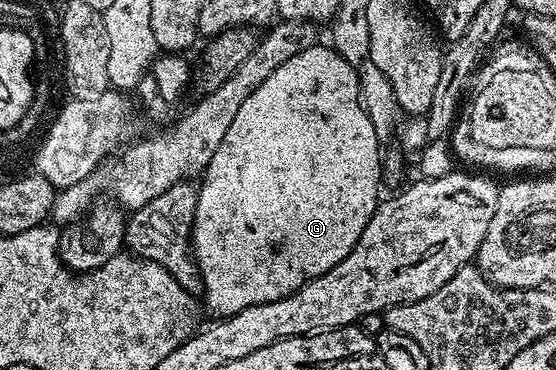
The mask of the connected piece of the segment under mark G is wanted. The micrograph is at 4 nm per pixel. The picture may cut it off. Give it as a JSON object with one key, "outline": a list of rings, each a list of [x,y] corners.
{"outline":[[[316,43],[316,44],[314,44],[314,45],[312,45],[312,46],[311,46],[311,47],[309,47],[309,48],[308,48],[308,49],[307,49],[307,50],[305,50],[305,51],[301,51],[301,53],[300,53],[300,54],[297,54],[297,55],[295,55],[295,56],[294,56],[294,57],[293,57],[293,58],[291,58],[291,59],[288,59],[288,60],[286,60],[286,61],[285,61],[285,63],[283,63],[283,64],[282,64],[282,65],[280,65],[280,66],[279,66],[279,67],[277,67],[277,69],[276,69],[276,70],[275,70],[275,71],[273,71],[273,73],[272,73],[272,74],[271,74],[271,75],[269,75],[269,79],[265,79],[265,81],[264,81],[264,82],[263,82],[263,83],[261,83],[261,85],[260,85],[260,86],[259,86],[259,87],[257,87],[257,89],[256,89],[256,90],[255,90],[255,91],[253,91],[253,93],[252,93],[252,94],[250,94],[250,95],[249,95],[249,97],[248,97],[248,98],[247,98],[247,99],[245,99],[245,103],[243,103],[243,104],[241,104],[241,107],[240,107],[240,108],[238,108],[238,112],[237,112],[237,115],[235,115],[235,116],[234,116],[234,118],[233,118],[233,123],[231,123],[231,124],[230,124],[230,126],[229,126],[229,131],[227,131],[227,132],[226,132],[226,134],[225,134],[225,137],[224,137],[224,139],[223,139],[223,140],[221,140],[221,145],[220,145],[220,147],[218,147],[218,149],[217,149],[217,151],[215,151],[215,152],[214,152],[214,154],[213,154],[213,159],[211,159],[211,160],[209,160],[209,165],[208,165],[208,167],[207,167],[207,169],[206,169],[206,170],[204,170],[204,172],[203,172],[203,173],[202,173],[202,174],[201,174],[201,180],[200,180],[200,181],[199,181],[199,182],[198,182],[198,185],[197,185],[197,188],[198,188],[198,191],[199,191],[199,198],[198,198],[198,199],[197,199],[197,211],[196,211],[196,212],[195,212],[195,218],[194,218],[194,219],[193,219],[193,231],[192,231],[192,232],[191,232],[191,247],[192,247],[192,250],[193,250],[193,260],[194,260],[194,262],[195,262],[195,264],[196,264],[196,265],[198,265],[198,267],[199,267],[199,271],[200,271],[200,273],[202,273],[202,274],[203,274],[203,291],[202,291],[202,294],[201,294],[201,297],[202,297],[202,300],[203,300],[203,301],[204,301],[204,302],[205,302],[205,305],[206,305],[206,301],[205,301],[205,300],[207,300],[207,305],[208,305],[208,307],[209,307],[209,308],[211,308],[211,309],[212,309],[212,311],[213,311],[213,312],[215,312],[215,314],[214,314],[214,316],[215,316],[215,317],[216,317],[216,318],[219,318],[219,319],[222,319],[222,318],[224,318],[224,317],[232,317],[232,316],[233,316],[233,315],[234,315],[234,313],[236,313],[236,312],[237,312],[237,311],[241,311],[241,310],[242,310],[242,309],[244,309],[244,308],[245,308],[245,307],[249,307],[249,306],[250,306],[250,305],[260,305],[260,304],[261,304],[261,303],[273,303],[273,302],[274,302],[274,301],[280,301],[280,300],[281,300],[281,299],[282,299],[282,297],[288,297],[288,295],[289,295],[289,294],[291,294],[291,293],[295,293],[295,292],[296,292],[296,291],[297,291],[297,290],[299,290],[299,288],[300,288],[300,287],[301,287],[301,286],[303,286],[303,284],[304,284],[304,283],[305,283],[305,282],[306,282],[306,281],[312,281],[312,279],[314,279],[314,278],[315,278],[315,277],[321,277],[321,276],[323,276],[323,274],[324,274],[324,273],[328,273],[328,272],[329,272],[329,271],[330,271],[330,270],[331,270],[331,268],[333,268],[333,266],[334,266],[334,265],[336,265],[336,264],[337,264],[337,263],[341,263],[341,259],[345,259],[345,255],[349,255],[349,251],[350,251],[350,250],[351,250],[351,249],[352,249],[352,247],[354,247],[354,245],[355,245],[355,244],[356,244],[356,243],[357,243],[357,239],[361,239],[361,231],[365,231],[365,223],[369,223],[369,219],[370,219],[370,218],[371,218],[371,217],[372,217],[372,216],[373,216],[373,214],[375,214],[375,206],[376,206],[376,205],[378,205],[378,204],[379,204],[379,203],[380,203],[380,201],[381,201],[381,194],[380,194],[380,195],[379,195],[379,173],[380,173],[380,177],[381,177],[381,157],[380,157],[380,161],[379,161],[379,146],[381,146],[381,140],[380,140],[380,139],[379,139],[379,137],[378,137],[378,135],[377,135],[377,131],[375,131],[375,130],[374,130],[374,125],[373,125],[373,123],[372,123],[372,122],[371,122],[371,121],[370,121],[370,117],[369,117],[369,115],[368,115],[368,114],[367,114],[367,113],[366,113],[366,108],[365,108],[365,107],[364,107],[364,106],[363,106],[363,101],[362,101],[362,99],[361,99],[361,97],[360,97],[360,93],[359,93],[359,83],[358,83],[358,76],[357,76],[357,75],[356,75],[356,73],[355,73],[355,68],[354,68],[354,67],[353,67],[353,66],[350,66],[350,65],[349,65],[349,63],[347,63],[347,62],[346,62],[346,61],[345,61],[345,59],[343,59],[343,58],[342,58],[342,56],[341,56],[341,54],[339,54],[339,53],[338,53],[338,52],[337,52],[337,51],[336,51],[336,50],[335,50],[335,48],[332,48],[332,47],[328,47],[328,46],[327,46],[327,45],[326,45],[326,47],[325,47],[325,46],[323,46],[323,45],[322,45],[322,43]]]}

